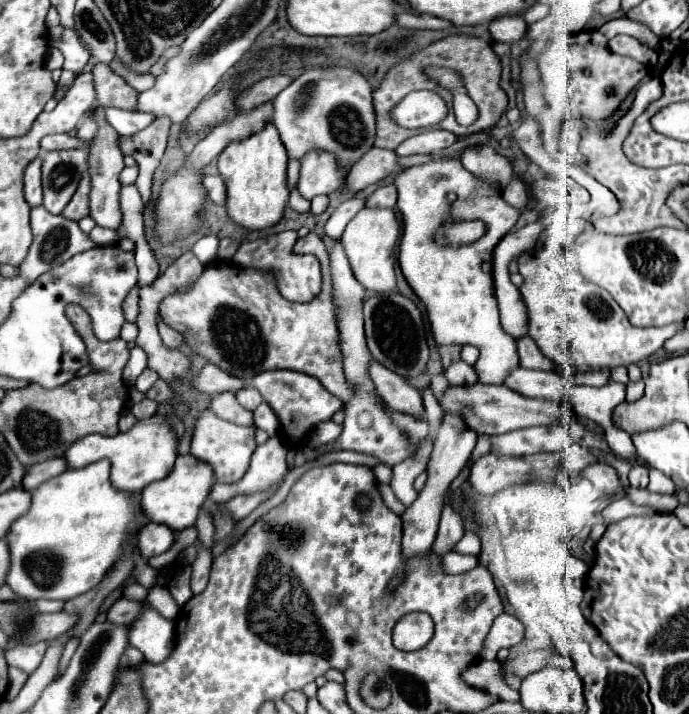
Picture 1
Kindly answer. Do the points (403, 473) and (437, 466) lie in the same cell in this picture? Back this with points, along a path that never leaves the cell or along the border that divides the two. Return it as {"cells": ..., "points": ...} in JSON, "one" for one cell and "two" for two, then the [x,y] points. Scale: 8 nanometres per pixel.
{"cells":"two","points":[[426,471],[426,468],[428,467],[428,460],[430,460],[432,450],[434,450],[435,437],[433,433]]}

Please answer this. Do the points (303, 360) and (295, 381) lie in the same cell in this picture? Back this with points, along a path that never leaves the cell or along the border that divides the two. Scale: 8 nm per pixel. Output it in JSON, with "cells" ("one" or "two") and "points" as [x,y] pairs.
{"cells":"two","points":[[257,374],[273,369],[290,369],[296,370],[296,372],[304,372],[304,374],[309,374],[320,380],[324,388],[333,394]]}

